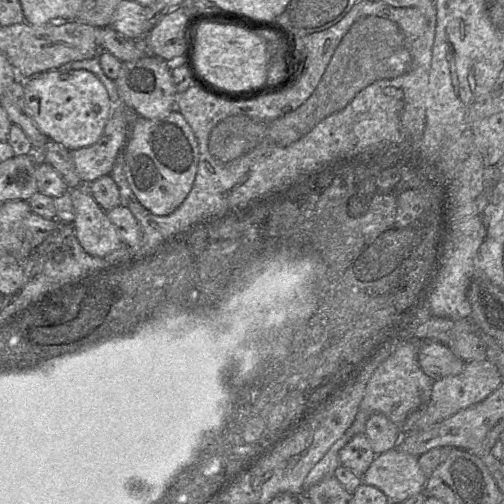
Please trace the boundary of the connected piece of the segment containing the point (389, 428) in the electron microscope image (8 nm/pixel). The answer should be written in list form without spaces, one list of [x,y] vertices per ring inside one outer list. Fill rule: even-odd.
[[[375,413],[366,422],[365,435],[368,437],[376,456],[397,446],[401,439],[401,430],[388,417]]]

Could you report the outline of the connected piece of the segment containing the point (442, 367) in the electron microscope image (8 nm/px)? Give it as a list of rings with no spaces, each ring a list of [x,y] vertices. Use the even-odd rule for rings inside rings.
[[[422,340],[418,362],[423,372],[434,381],[459,374],[465,366],[465,362],[447,346],[431,340]]]

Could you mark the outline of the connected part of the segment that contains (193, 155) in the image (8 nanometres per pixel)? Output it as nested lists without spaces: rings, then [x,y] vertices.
[[[178,110],[163,118],[139,116],[125,145],[124,162],[128,184],[139,203],[156,216],[166,216],[182,204],[193,186],[199,162],[197,140]]]

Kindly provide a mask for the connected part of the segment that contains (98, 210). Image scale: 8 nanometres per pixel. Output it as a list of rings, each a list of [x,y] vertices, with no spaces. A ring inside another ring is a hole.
[[[83,187],[68,190],[75,211],[73,227],[75,235],[88,254],[103,258],[118,250],[123,241],[103,210],[88,189]]]

